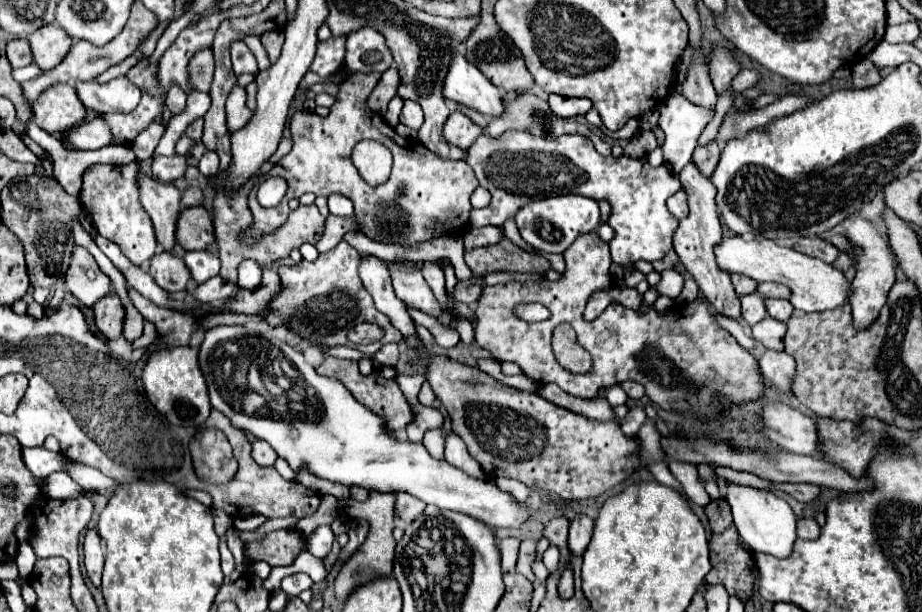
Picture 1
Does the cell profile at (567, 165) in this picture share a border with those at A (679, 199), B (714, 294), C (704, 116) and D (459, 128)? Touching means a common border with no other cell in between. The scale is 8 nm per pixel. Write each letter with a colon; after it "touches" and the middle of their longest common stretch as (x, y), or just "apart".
A: touches (668, 208)
B: touches (673, 233)
C: touches (669, 170)
D: touches (475, 139)

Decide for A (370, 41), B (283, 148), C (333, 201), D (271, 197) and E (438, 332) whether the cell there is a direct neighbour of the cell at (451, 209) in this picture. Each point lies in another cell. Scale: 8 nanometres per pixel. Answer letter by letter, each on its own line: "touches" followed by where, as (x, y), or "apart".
A: touches (365, 72)
B: touches (287, 153)
C: touches (347, 198)
D: touches (280, 200)
E: apart

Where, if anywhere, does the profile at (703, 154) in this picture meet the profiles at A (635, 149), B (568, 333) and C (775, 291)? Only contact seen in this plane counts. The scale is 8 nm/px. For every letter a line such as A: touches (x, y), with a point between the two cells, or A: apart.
A: apart
B: apart
C: apart

